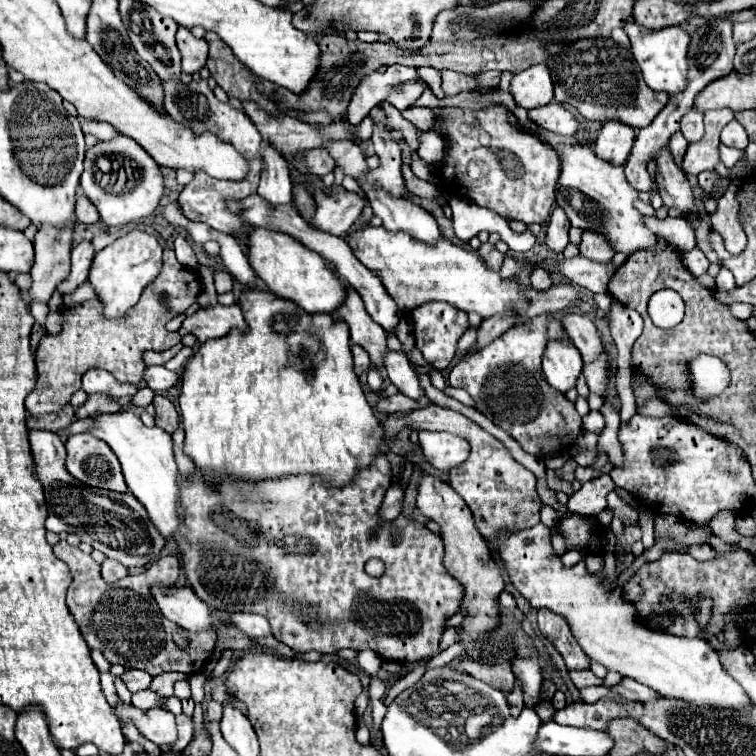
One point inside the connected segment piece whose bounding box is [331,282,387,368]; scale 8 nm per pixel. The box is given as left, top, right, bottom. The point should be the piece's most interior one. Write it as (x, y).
(365, 332)

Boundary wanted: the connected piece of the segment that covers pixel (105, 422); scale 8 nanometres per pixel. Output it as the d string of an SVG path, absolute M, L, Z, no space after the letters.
M123 406L115 414L97 414L93 418L93 426L91 426L89 434L107 442L109 448L117 454L131 494L147 508L151 522L157 526L157 530L163 534L163 538L167 542L175 542L173 534L179 528L179 516L177 516L179 470L177 470L177 464L173 458L171 436L157 426L147 428L141 422L141 418L133 412L133 408L129 408L129 406Z

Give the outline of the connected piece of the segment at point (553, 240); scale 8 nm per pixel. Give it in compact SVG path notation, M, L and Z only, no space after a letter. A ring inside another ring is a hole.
M557 206L549 218L547 240L545 240L547 246L555 252L563 252L563 248L569 244L569 238L567 238L569 228L571 228L571 224L569 224L569 218L565 216L565 210Z

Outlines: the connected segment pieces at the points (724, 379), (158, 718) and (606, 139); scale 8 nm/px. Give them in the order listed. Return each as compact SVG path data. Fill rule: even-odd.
M701 354L695 360L691 360L689 366L693 392L697 398L707 400L709 396L721 394L729 386L729 368L715 356Z
M119 698L117 706L115 706L115 714L117 714L121 726L131 722L139 730L139 734L143 734L153 744L155 744L155 740L163 740L165 744L173 744L177 740L175 716L171 712L165 712L161 708L141 710Z
M609 120L603 124L595 140L595 154L611 164L625 164L635 138L635 128L629 128L627 124L621 124L617 120Z

